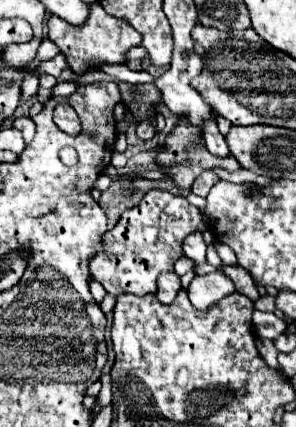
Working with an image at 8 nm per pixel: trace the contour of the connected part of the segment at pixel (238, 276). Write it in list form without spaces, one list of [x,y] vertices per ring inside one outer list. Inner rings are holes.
[[[223,265],[223,269],[221,269],[227,277],[231,277],[231,281],[235,283],[235,287],[237,287],[237,291],[239,293],[243,293],[243,295],[247,295],[249,299],[257,299],[259,297],[259,291],[257,291],[257,287],[255,287],[255,283],[253,283],[253,279],[251,279],[251,275],[243,269],[243,267],[229,267],[229,265]]]

